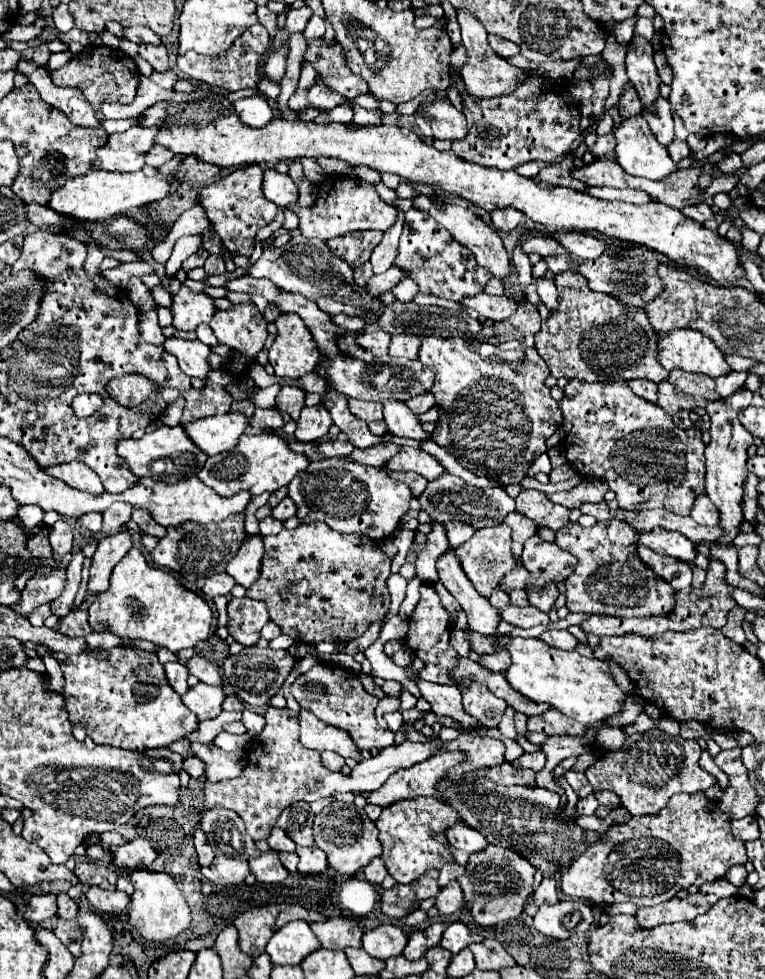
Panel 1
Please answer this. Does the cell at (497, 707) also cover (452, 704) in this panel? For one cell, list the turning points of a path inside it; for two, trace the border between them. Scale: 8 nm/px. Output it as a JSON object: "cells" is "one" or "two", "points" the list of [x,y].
{"cells":"two","points":[[460,687],[462,703],[466,713],[475,717],[475,720],[478,720],[479,724],[485,727]]}

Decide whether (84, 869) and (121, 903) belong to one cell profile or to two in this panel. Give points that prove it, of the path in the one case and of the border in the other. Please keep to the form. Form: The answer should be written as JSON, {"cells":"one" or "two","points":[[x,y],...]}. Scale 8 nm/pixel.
{"cells":"two","points":[[86,887],[94,886],[101,887],[102,889],[108,891],[116,890]]}

